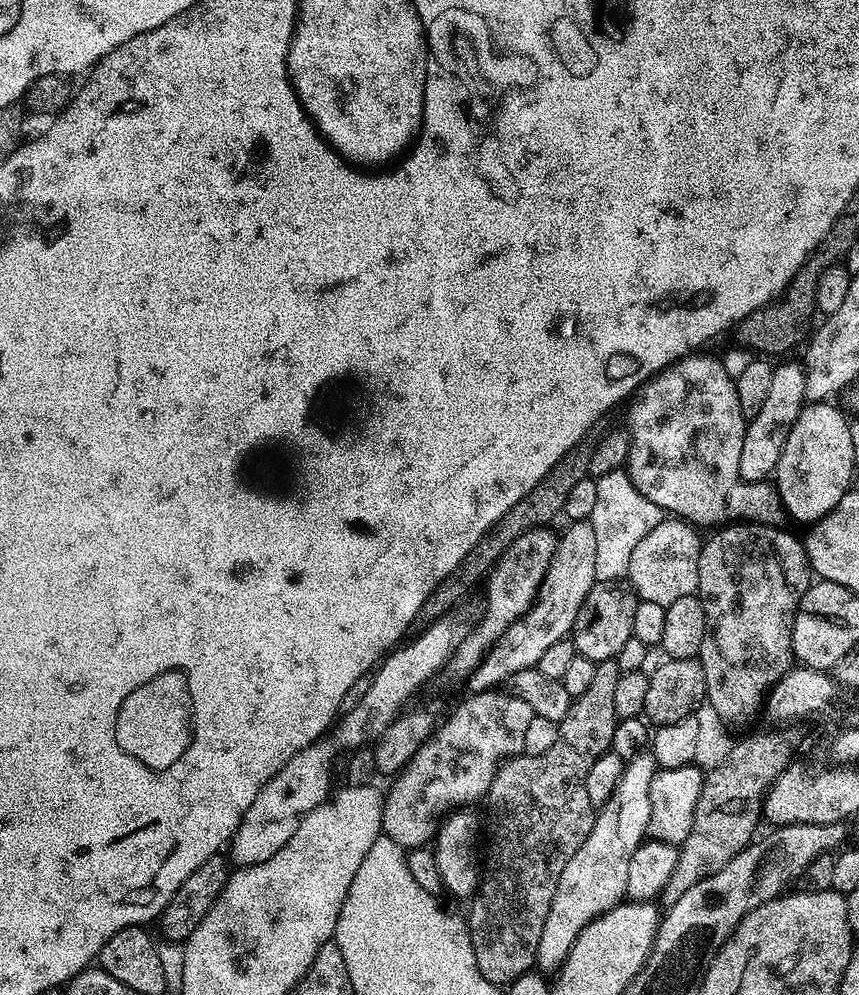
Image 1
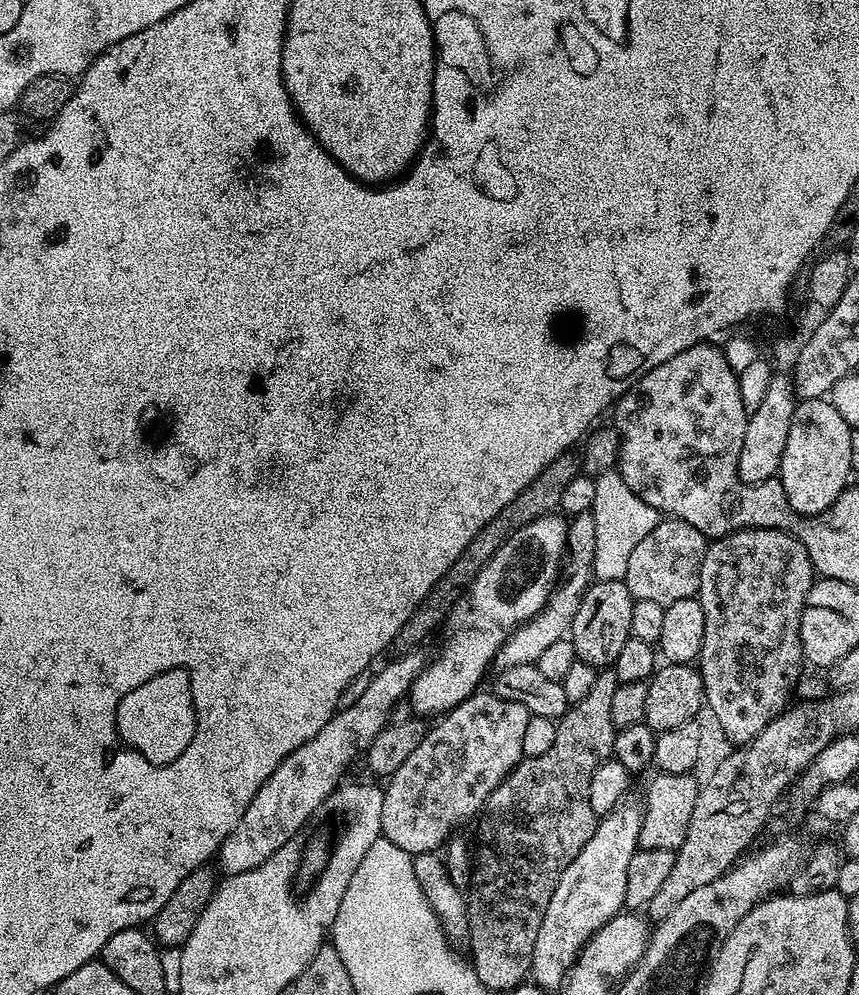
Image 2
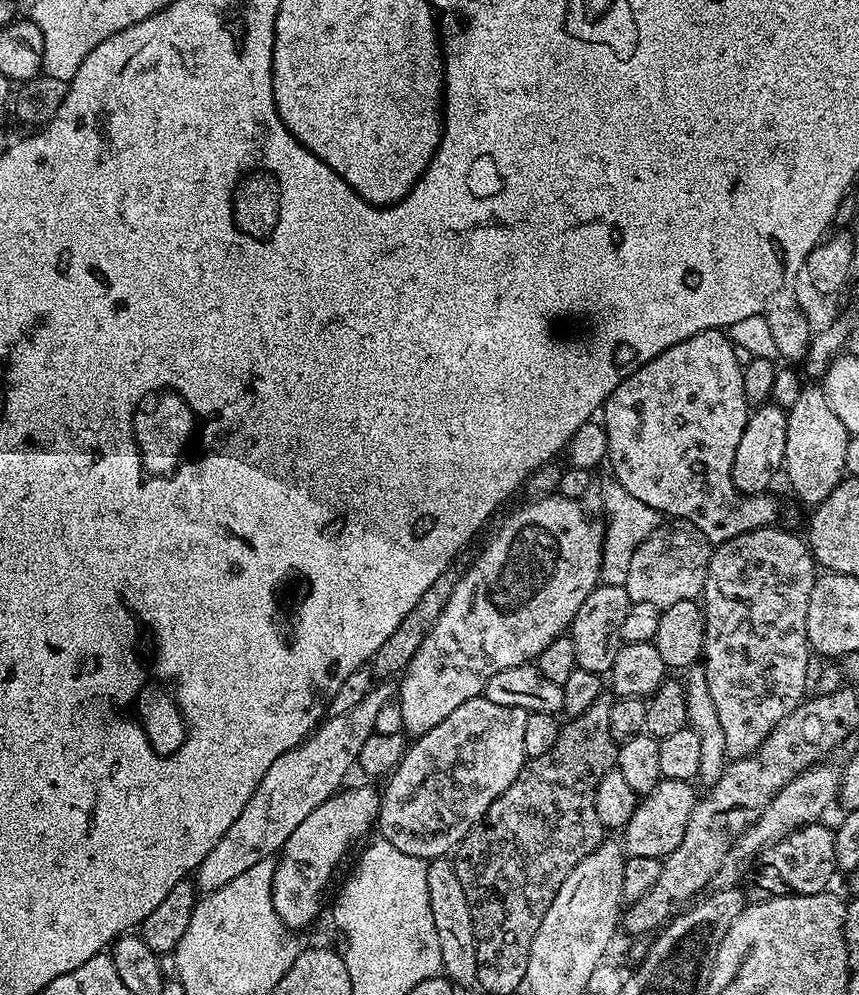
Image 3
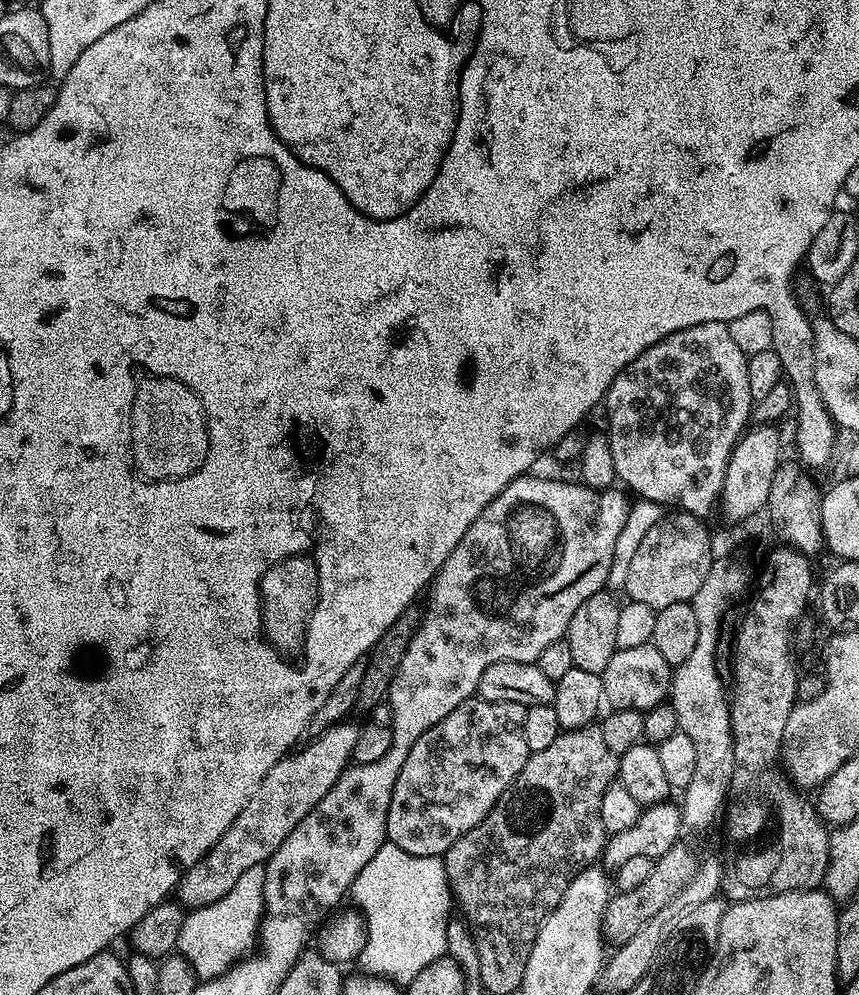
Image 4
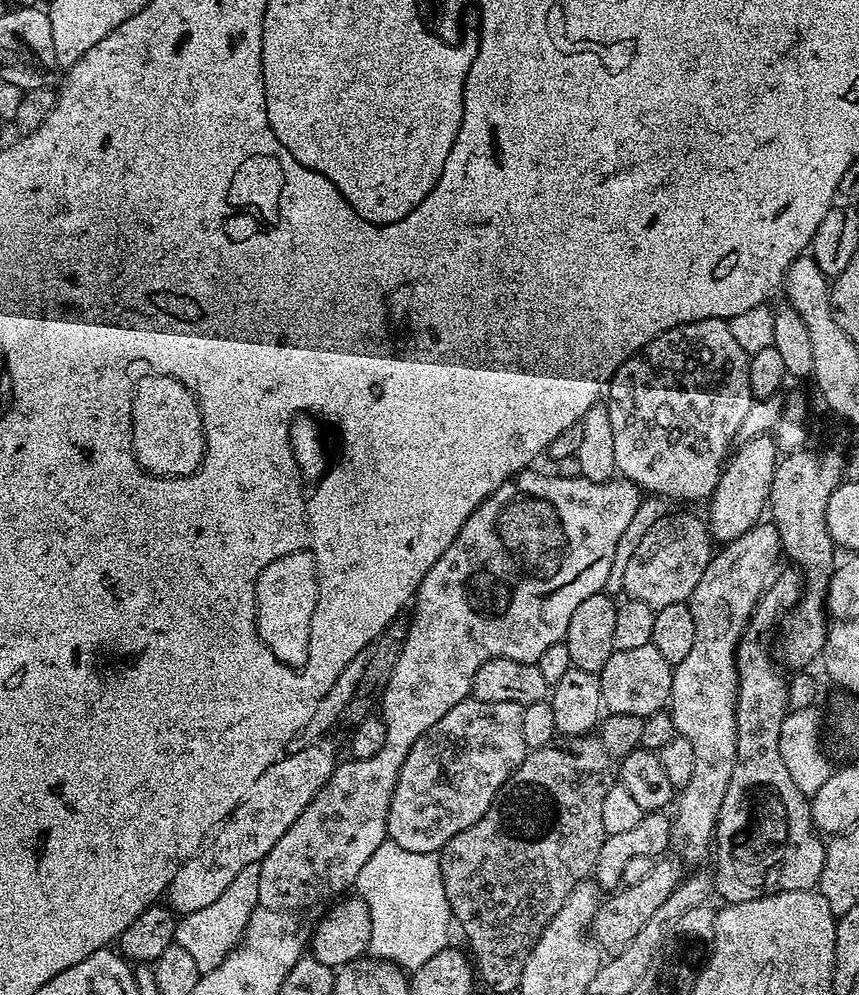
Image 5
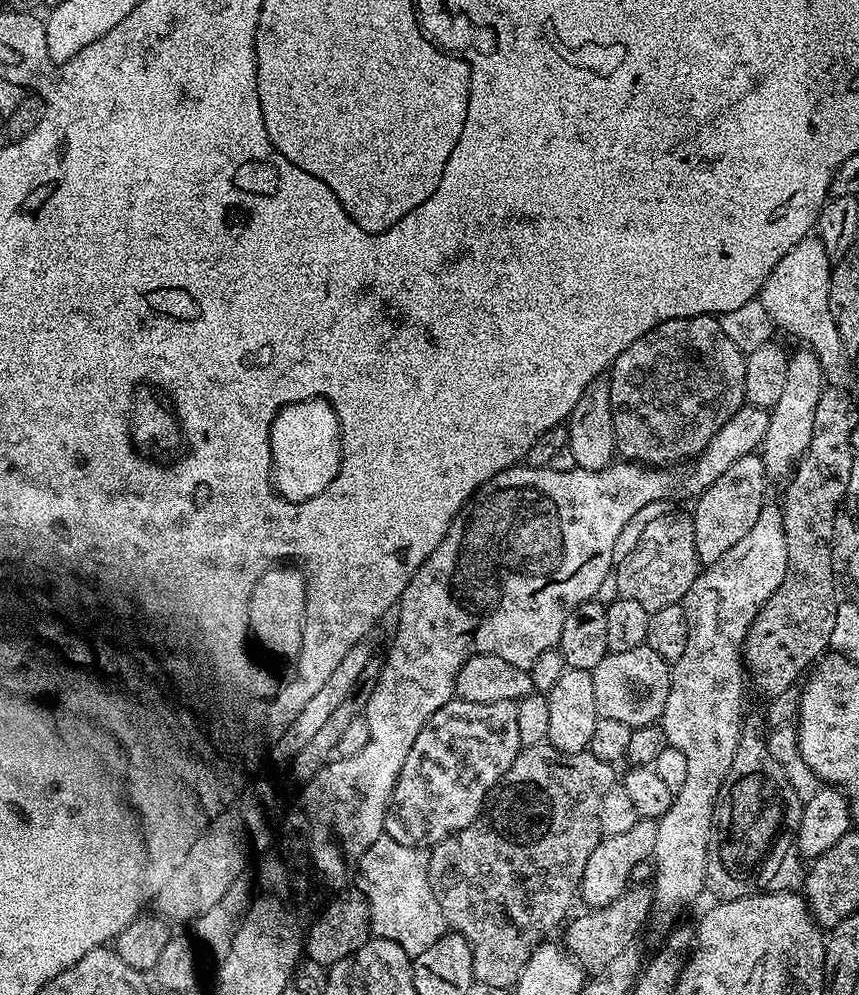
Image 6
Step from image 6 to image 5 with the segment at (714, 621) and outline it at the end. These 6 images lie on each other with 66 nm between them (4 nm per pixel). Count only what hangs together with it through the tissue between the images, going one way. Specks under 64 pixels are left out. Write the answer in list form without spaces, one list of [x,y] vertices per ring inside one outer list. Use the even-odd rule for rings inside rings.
[[[771,522],[755,524],[736,540],[729,540],[724,548],[715,553],[712,561],[706,566],[706,574],[702,574],[698,586],[694,586],[694,594],[686,601],[690,614],[694,614],[694,646],[682,662],[672,670],[672,699],[670,711],[674,718],[677,736],[686,738],[690,746],[694,746],[694,770],[690,782],[679,789],[675,801],[674,819],[672,822],[672,838],[677,848],[679,859],[685,865],[700,866],[709,859],[710,849],[716,835],[716,819],[722,806],[722,798],[726,798],[726,786],[730,782],[730,774],[734,774],[736,765],[736,687],[740,681],[736,676],[736,648],[744,635],[744,627],[756,609],[756,603],[762,593],[772,585],[776,578],[778,565],[782,560],[782,549],[778,530]]]

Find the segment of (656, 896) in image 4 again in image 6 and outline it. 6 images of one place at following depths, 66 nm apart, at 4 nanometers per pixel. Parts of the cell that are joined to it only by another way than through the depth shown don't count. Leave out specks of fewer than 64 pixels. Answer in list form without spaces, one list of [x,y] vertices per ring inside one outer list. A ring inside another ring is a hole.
[[[632,886],[610,906],[584,910],[581,916],[573,915],[563,929],[563,932],[565,931],[564,940],[562,939],[563,947],[567,948],[571,956],[585,969],[604,970],[614,958],[633,947],[631,944],[635,942],[640,927],[653,915],[653,895],[651,887]]]

